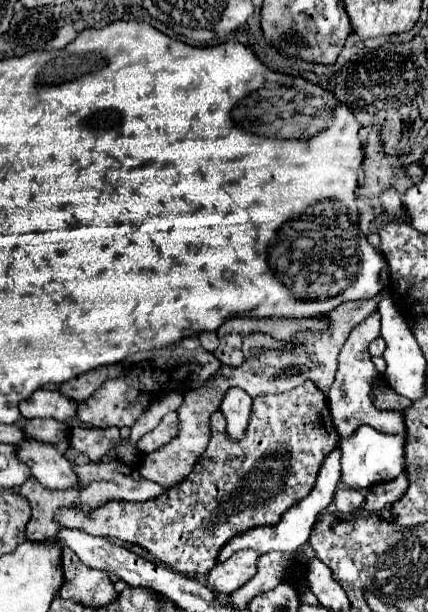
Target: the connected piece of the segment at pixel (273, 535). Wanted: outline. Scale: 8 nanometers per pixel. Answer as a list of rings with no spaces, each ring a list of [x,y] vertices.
[[[335,448],[327,460],[323,462],[321,470],[319,470],[319,476],[317,476],[317,482],[315,482],[315,488],[303,498],[299,500],[299,504],[295,504],[293,508],[289,508],[279,524],[273,524],[273,526],[259,526],[259,528],[251,528],[251,532],[245,532],[243,536],[235,536],[227,542],[227,546],[223,546],[223,552],[219,552],[219,564],[225,562],[231,554],[235,554],[237,550],[245,550],[245,548],[253,548],[257,550],[259,554],[265,554],[269,550],[285,550],[285,552],[295,552],[299,546],[303,546],[307,540],[309,540],[309,534],[311,534],[311,528],[313,524],[317,522],[317,516],[323,508],[327,508],[333,500],[333,494],[337,490],[337,484],[339,484],[339,448]]]

